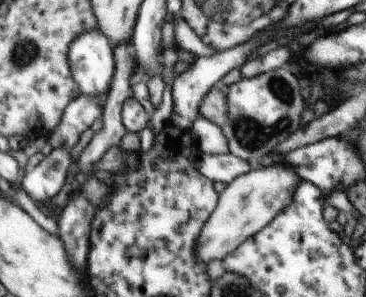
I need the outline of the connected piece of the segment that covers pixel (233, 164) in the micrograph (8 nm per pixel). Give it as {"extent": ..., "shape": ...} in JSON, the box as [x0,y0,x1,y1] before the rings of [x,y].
{"extent":[195,152,251,182],"shape":[[[227,152],[222,155],[201,154],[195,161],[195,168],[203,176],[215,182],[231,182],[235,177],[251,169],[246,160]]]}

